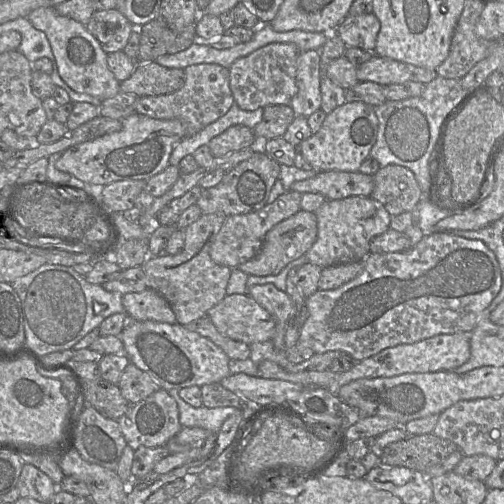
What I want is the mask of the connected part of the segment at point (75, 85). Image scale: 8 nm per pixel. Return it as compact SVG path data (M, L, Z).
M55 7L37 8L27 16L27 19L36 29L46 34L59 75L74 91L94 96L101 101L112 98L120 92L120 82L107 64L107 53L85 25L60 15Z

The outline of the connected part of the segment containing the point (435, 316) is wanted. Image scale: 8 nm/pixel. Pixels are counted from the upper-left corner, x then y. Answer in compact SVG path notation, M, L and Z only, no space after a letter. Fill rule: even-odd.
M449 232L430 233L406 251L370 253L363 261L362 272L354 279L336 289L318 289L308 297L307 317L298 341L314 353L342 351L354 362L359 362L400 344L412 344L440 334L471 333L502 284L496 256L483 241Z

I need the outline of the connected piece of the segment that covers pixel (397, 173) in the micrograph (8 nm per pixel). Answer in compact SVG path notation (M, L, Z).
M388 165L381 167L373 179L370 197L380 202L391 216L415 210L421 189L411 170L400 165Z

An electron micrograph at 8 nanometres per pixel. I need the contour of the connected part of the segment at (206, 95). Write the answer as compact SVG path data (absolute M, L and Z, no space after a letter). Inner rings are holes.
M201 63L190 65L184 71L185 83L179 90L164 95L139 97L135 110L155 119L178 120L184 127L185 136L193 136L224 116L234 104L234 97L230 88L229 68L215 63Z

